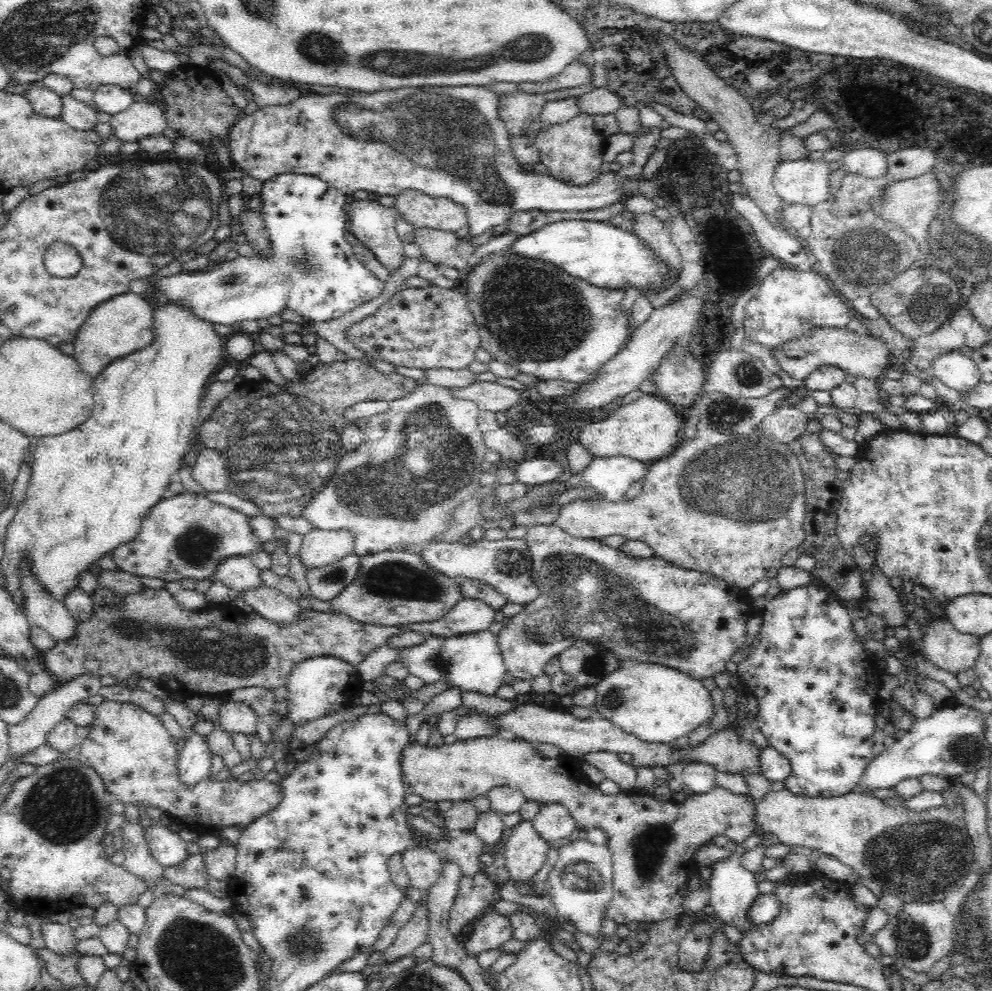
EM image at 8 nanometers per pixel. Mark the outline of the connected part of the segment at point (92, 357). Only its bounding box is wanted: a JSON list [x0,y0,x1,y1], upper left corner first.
[71,290,152,379]

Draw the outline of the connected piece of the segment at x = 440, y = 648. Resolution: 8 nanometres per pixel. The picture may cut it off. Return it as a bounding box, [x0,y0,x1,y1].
[397,630,507,696]

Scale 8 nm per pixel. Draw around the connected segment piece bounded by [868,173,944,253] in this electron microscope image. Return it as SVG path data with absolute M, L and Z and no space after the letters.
M924 173L910 179L893 181L881 191L880 197L875 197L872 201L868 202L868 209L884 220L896 224L906 235L912 236L913 240L918 244L918 249L925 253L930 248L927 238L930 222L934 220L938 204L942 202L942 198L944 198L944 194L940 192L934 175Z

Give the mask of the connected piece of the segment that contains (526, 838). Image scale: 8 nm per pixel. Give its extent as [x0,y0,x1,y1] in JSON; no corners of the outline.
[506,820,550,882]

